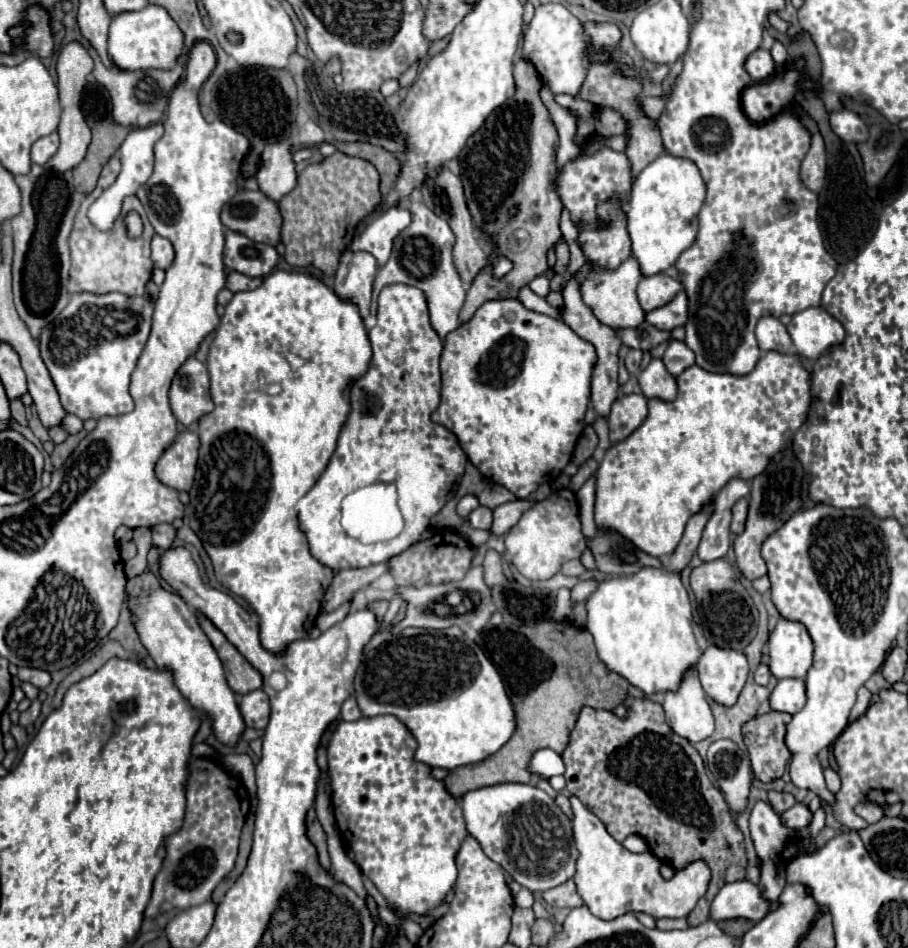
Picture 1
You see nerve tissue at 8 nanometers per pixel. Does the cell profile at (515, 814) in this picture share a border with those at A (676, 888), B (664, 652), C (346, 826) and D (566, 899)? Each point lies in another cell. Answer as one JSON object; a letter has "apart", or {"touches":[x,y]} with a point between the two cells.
{"A":{"touches":[575,847]},"B":"apart","C":{"touches":[463,817]},"D":{"touches":[558,885]}}

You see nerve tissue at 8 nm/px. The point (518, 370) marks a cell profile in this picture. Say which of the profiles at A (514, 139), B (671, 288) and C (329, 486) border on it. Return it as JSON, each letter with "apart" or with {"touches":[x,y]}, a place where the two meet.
{"A":{"touches":[484,303]},"B":"apart","C":{"touches":[449,431]}}

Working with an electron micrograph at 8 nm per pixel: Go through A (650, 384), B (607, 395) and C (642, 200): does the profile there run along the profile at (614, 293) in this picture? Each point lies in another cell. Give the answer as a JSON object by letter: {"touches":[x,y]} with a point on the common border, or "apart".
{"A":"apart","B":{"touches":[589,305]},"C":{"touches":[638,265]}}

